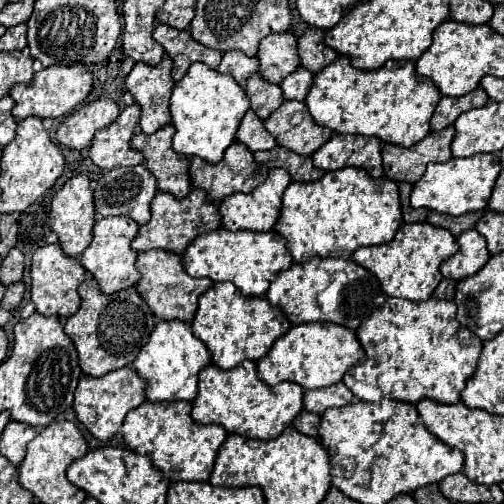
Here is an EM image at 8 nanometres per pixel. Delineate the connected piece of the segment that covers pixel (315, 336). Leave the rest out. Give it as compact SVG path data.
M303 323L293 325L271 351L257 361L259 379L267 385L277 385L281 381L299 383L303 389L321 389L331 383L339 383L347 369L363 359L363 347L355 339L355 331L335 323Z

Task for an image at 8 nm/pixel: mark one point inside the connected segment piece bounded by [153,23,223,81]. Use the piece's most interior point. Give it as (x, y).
(179, 46)

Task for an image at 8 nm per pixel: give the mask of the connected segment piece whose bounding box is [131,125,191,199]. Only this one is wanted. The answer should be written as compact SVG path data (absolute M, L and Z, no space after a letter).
M165 125L153 135L137 133L131 139L131 147L145 155L147 169L157 177L159 189L173 193L177 199L183 199L191 191L191 175L187 175L189 157L175 155L171 147L173 135L173 125Z

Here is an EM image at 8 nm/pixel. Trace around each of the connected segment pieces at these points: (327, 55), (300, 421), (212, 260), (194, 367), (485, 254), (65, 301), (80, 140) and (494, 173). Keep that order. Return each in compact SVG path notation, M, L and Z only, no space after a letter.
M309 27L299 37L301 65L307 67L311 73L319 73L323 67L327 67L337 59L337 51L331 51L331 47L323 43L323 35L325 35L325 29Z
M303 409L303 411L295 417L295 421L293 421L293 425L295 425L301 433L305 433L305 435L309 435L309 437L317 437L319 423L321 423L321 417L315 415L315 413L309 413L309 411L305 411L305 409Z
M217 229L199 235L185 251L183 265L193 277L209 277L213 281L231 281L243 295L261 297L275 273L291 267L293 257L287 251L287 241L277 231L227 231Z
M161 321L151 337L149 343L139 351L133 367L135 371L147 381L145 395L149 401L193 401L197 395L199 373L203 367L211 365L211 355L203 341L199 341L189 323L177 321Z
M475 229L463 231L463 235L457 237L457 243L459 251L453 257L449 257L439 269L443 277L453 281L461 281L469 275L475 275L491 257L483 235L479 235L479 231Z
M43 245L33 253L31 261L31 299L41 315L59 315L69 317L79 309L79 291L77 287L85 281L83 265L79 263L79 257L63 255L63 249L53 245Z
M97 99L67 115L57 127L57 139L71 149L87 149L99 129L109 127L119 117L119 105L113 99Z
M479 153L467 159L451 159L447 163L429 163L425 175L413 185L411 207L427 207L447 215L463 215L487 207L487 199L499 177L499 161L493 153Z

